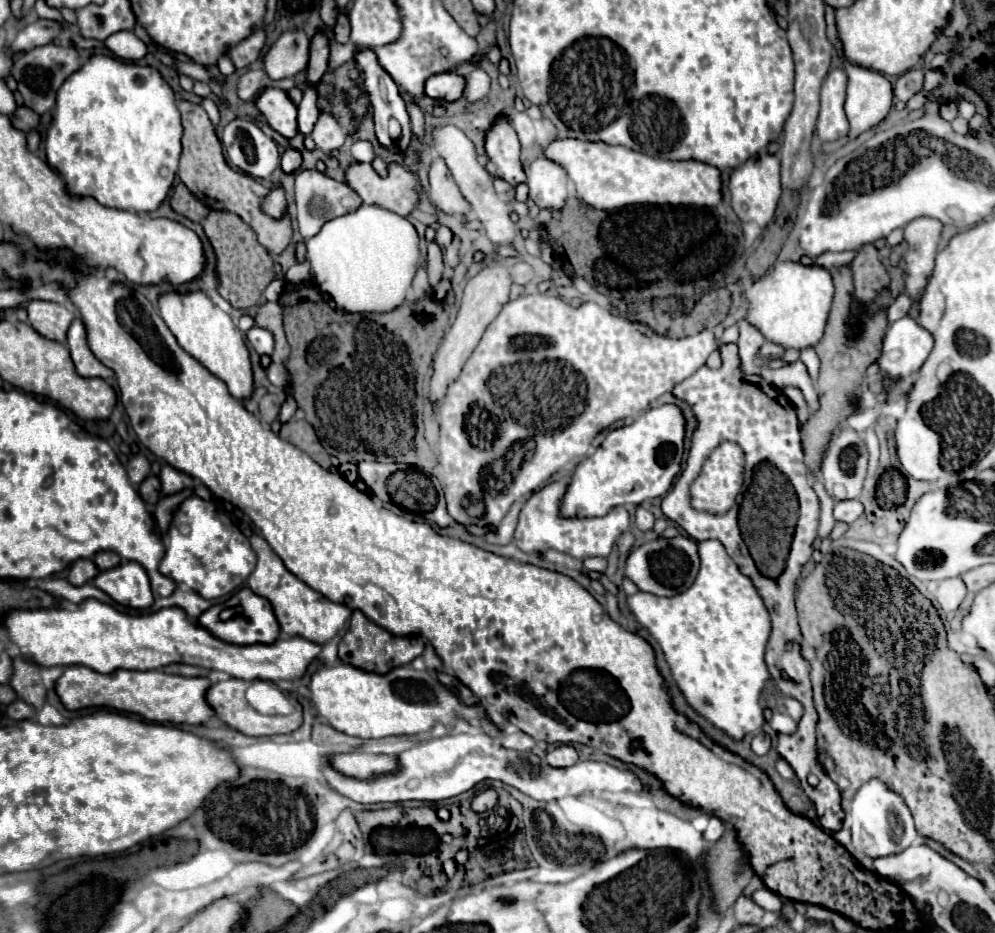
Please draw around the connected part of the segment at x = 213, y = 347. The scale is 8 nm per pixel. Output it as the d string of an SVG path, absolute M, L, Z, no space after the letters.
M194 290L192 294L160 294L158 310L172 334L176 336L178 344L202 366L206 366L214 376L224 380L234 398L242 400L252 394L252 366L248 348L244 344L244 334L234 326L232 318L222 308L212 304L212 300L202 290Z

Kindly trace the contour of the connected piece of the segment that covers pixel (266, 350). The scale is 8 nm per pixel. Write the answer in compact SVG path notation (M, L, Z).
M252 326L252 328L246 332L246 340L250 342L250 346L252 346L258 354L272 354L274 340L272 340L272 334L268 334L268 330L258 328L258 326Z

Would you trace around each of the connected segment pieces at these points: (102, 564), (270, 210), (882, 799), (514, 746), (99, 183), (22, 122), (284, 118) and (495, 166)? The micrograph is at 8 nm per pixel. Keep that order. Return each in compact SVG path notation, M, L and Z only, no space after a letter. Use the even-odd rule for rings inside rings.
M104 550L104 552L98 552L94 556L94 562L98 566L98 570L108 570L112 566L118 566L122 562L122 558L116 554L116 552L110 552L110 550Z
M272 188L268 192L268 196L264 198L262 202L262 210L274 218L278 218L280 214L286 212L286 196L284 196L284 190L282 188Z
M872 778L866 784L860 786L860 790L854 794L848 806L848 820L850 820L850 832L852 832L852 848L858 854L866 854L870 858L886 858L900 854L908 846L912 846L918 838L914 830L914 820L910 816L908 806L904 806L904 800L898 794L892 794L884 782Z
M514 732L514 734L502 734L500 736L500 744L508 750L518 750L518 752L524 752L524 750L530 750L536 742L532 738L528 738L524 732Z
M92 54L88 58L88 62L84 62L80 66L78 72L74 72L72 76L68 76L64 80L64 84L60 86L60 90L56 94L56 108L54 108L54 114L52 114L52 124L50 124L48 132L46 132L46 158L48 158L48 164L66 180L66 186L68 186L70 194L92 196L104 206L142 214L142 212L156 210L162 204L162 200L166 198L166 194L170 192L174 174L178 170L178 158L180 158L182 152L181 137L181 115L178 108L176 108L176 102L174 102L174 92L172 92L172 88L166 84L166 80L160 76L160 72L156 68L140 66L136 62L126 62L126 60L104 56L104 54Z
M26 106L16 108L16 112L10 116L10 120L12 120L14 128L18 128L18 130L22 130L26 134L32 132L32 130L36 130L38 124L40 124L40 116L34 110L28 110Z
M266 88L256 102L258 110L266 122L280 132L284 138L294 138L298 134L296 124L296 106L288 100L286 92L280 88Z
M498 114L486 132L486 170L492 178L502 178L512 186L524 182L524 168L520 162L520 142L504 114Z

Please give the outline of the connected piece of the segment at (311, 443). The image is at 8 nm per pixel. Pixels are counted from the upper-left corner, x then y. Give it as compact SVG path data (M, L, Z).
M290 420L290 422L282 424L280 438L294 444L300 450L304 450L322 468L326 468L326 470L330 468L330 458L328 458L328 454L324 454L324 448L320 446L316 432L312 430L312 426L308 426L306 420Z

